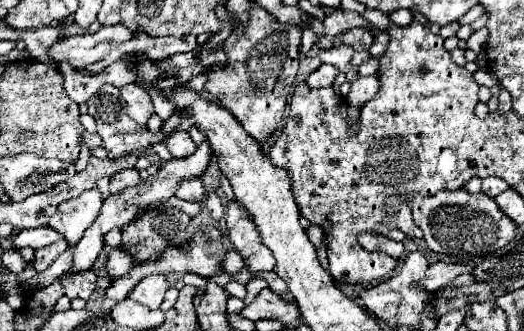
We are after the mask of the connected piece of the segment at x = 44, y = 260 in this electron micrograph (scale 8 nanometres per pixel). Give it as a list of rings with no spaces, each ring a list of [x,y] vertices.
[[[65,239],[63,241],[55,241],[55,243],[51,243],[51,245],[43,247],[43,249],[37,249],[35,251],[35,259],[33,259],[35,269],[37,271],[45,271],[65,249],[67,249],[67,241]]]

